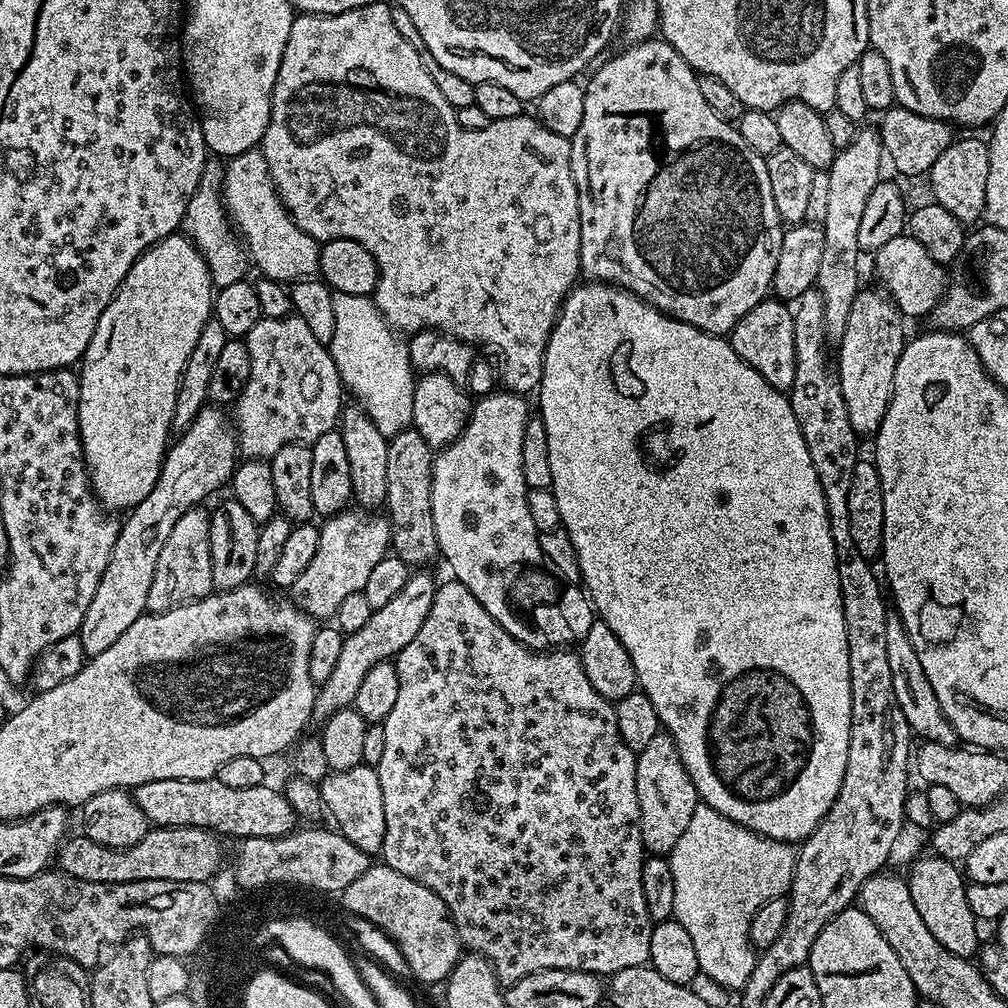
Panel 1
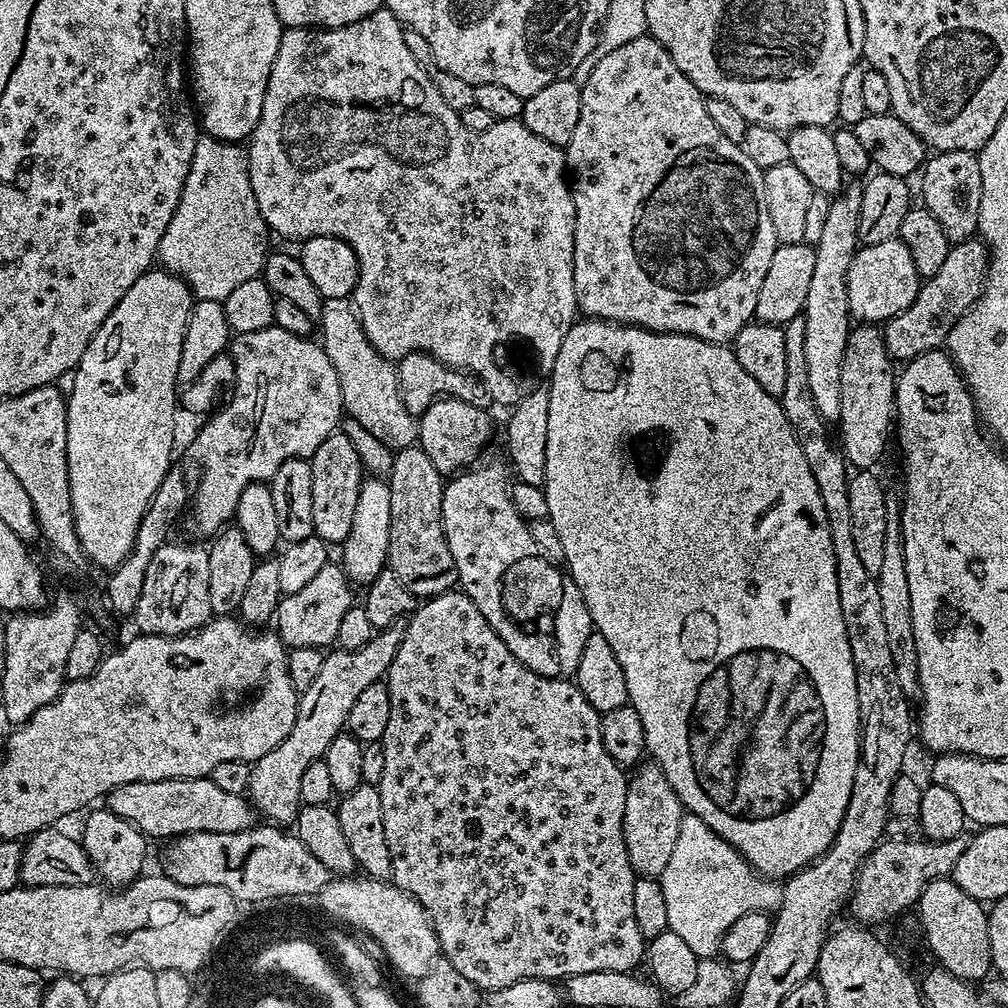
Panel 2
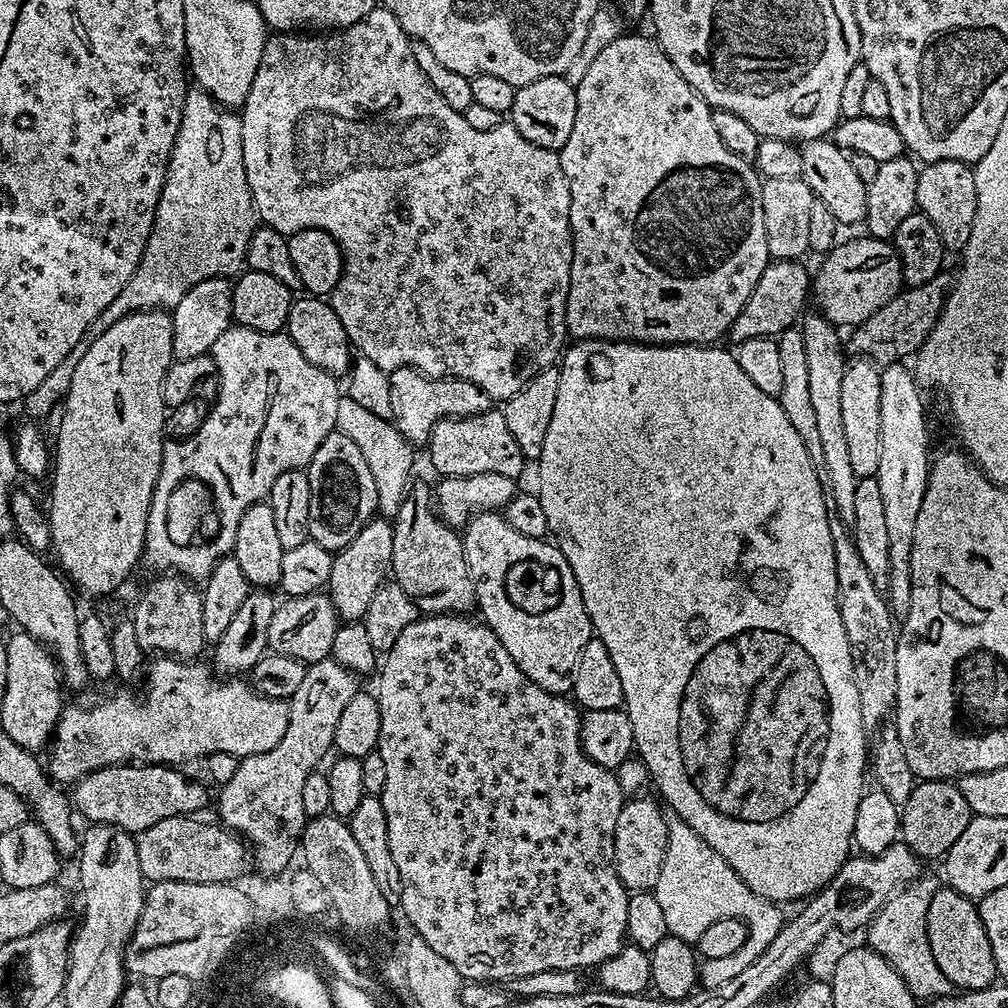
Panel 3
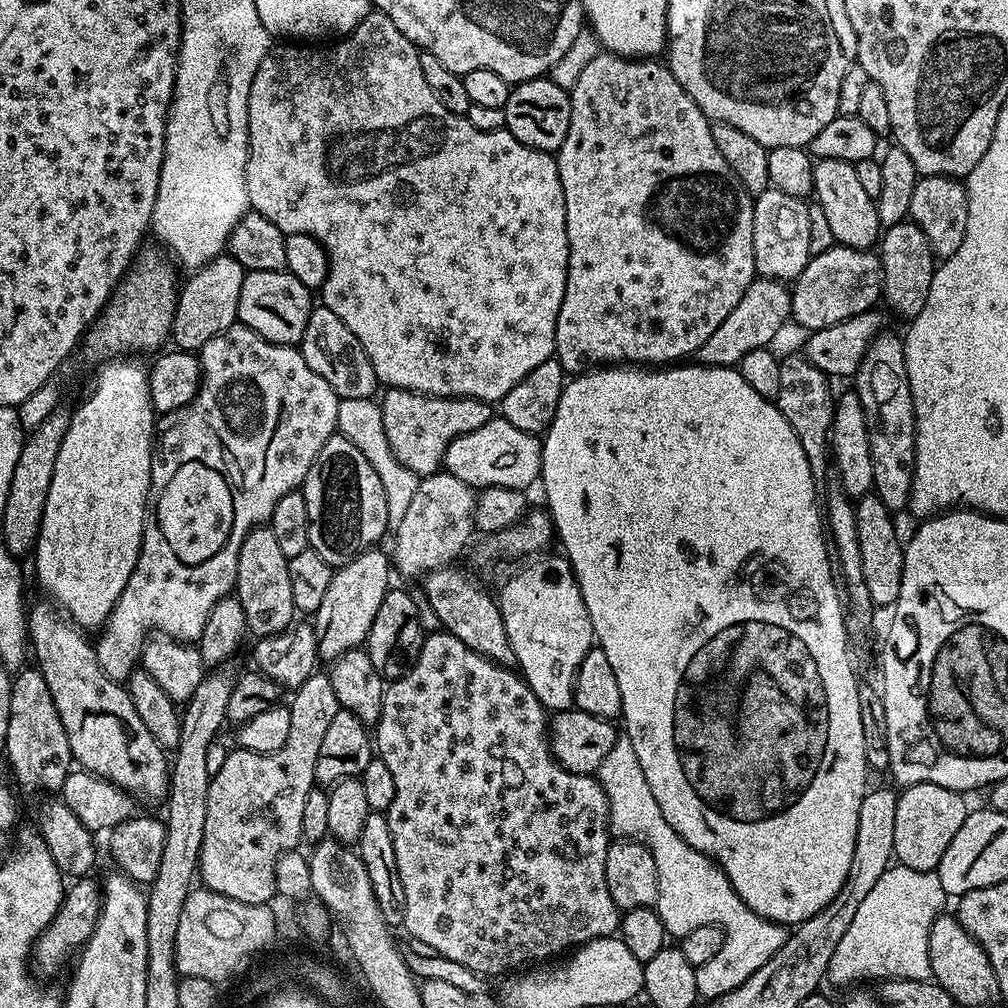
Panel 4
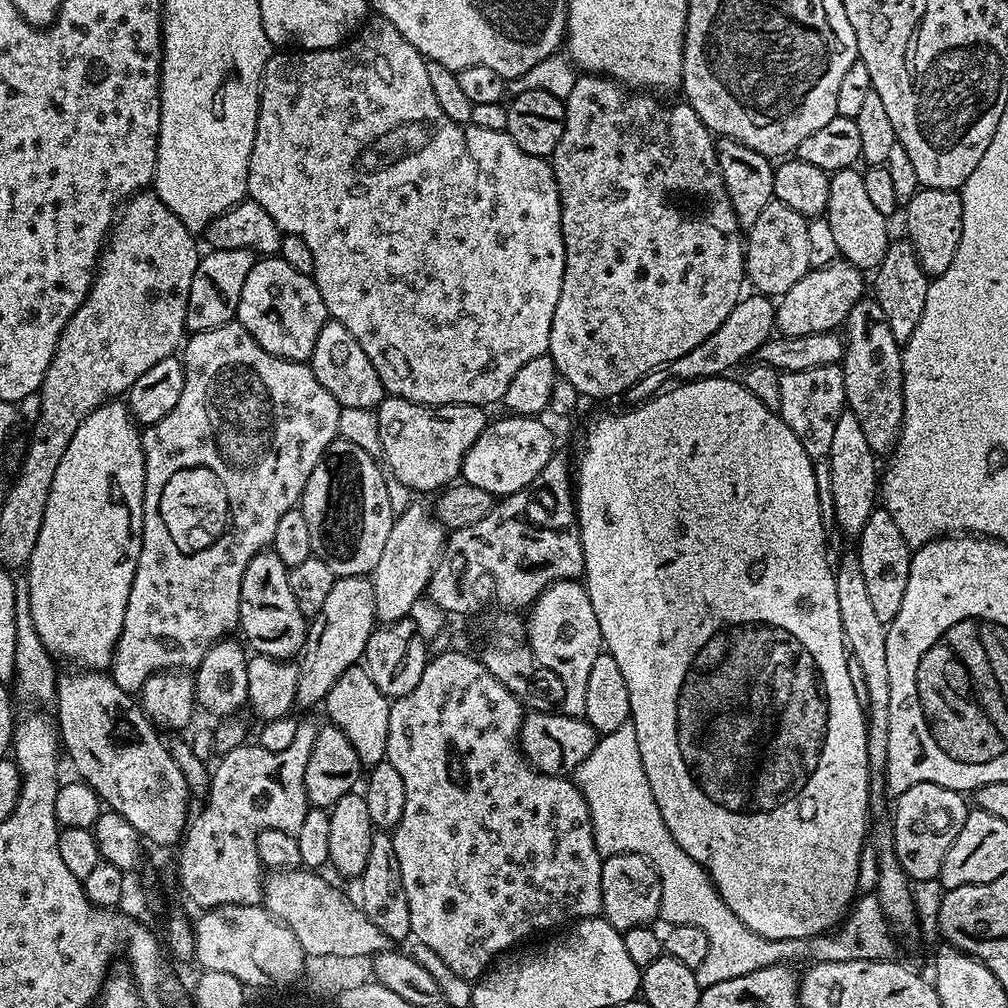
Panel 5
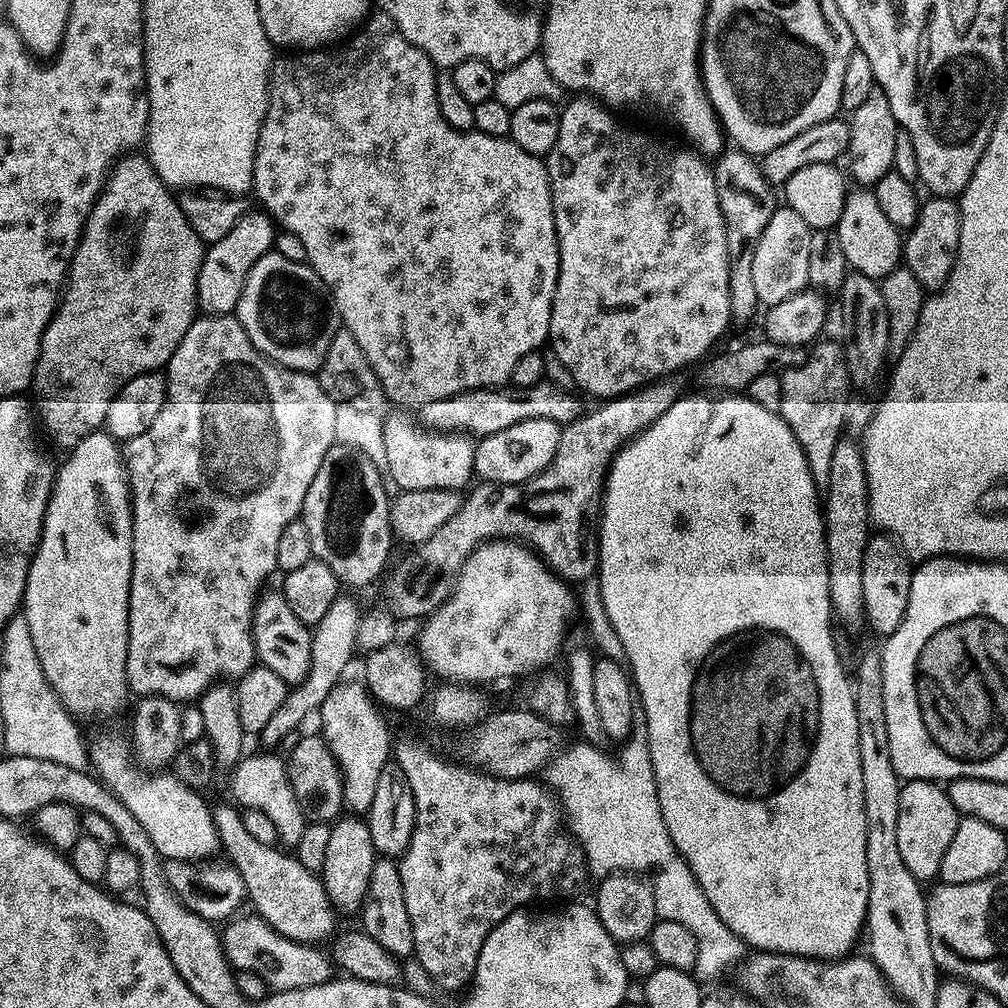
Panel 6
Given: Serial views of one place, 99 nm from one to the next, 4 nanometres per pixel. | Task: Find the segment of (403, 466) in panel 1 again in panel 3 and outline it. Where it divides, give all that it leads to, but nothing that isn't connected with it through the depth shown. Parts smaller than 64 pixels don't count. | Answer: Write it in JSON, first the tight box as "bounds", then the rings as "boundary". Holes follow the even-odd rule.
{"bounds":[391,484,476,614],"boundary":[[[424,484],[408,488],[401,509],[391,521],[394,534],[391,575],[424,614],[468,614],[476,608],[472,571],[464,557],[462,536],[434,511],[434,492]]]}

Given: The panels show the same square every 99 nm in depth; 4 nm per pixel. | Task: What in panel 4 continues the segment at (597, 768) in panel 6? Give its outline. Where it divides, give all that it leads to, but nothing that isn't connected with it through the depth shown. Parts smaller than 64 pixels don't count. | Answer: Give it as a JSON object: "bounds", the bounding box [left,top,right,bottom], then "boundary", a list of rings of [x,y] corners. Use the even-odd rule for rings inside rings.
{"bounds":[598,734,774,1002],"boundary":[[[626,734],[617,738],[614,742],[614,750],[606,754],[598,773],[598,779],[608,799],[608,826],[611,835],[616,838],[638,840],[647,846],[650,854],[654,854],[654,866],[658,866],[658,898],[654,907],[656,913],[662,918],[662,926],[668,931],[669,937],[679,938],[690,934],[690,930],[698,930],[698,926],[710,926],[711,924],[717,924],[724,932],[722,950],[718,950],[718,954],[714,954],[714,958],[710,958],[706,966],[696,969],[697,997],[701,1001],[711,1002],[717,1000],[719,996],[730,994],[730,990],[742,986],[742,982],[746,982],[746,978],[750,978],[754,970],[762,970],[762,966],[770,962],[774,951],[772,921],[764,920],[758,914],[754,914],[754,910],[750,910],[750,906],[746,906],[746,902],[738,898],[730,878],[726,878],[726,874],[715,859],[694,850],[694,846],[686,843],[678,834],[678,830],[674,830],[674,826],[666,822],[666,817],[662,814],[662,806],[654,802],[654,794],[646,783],[646,774],[642,774],[638,754],[634,754],[634,742],[630,742]]]}

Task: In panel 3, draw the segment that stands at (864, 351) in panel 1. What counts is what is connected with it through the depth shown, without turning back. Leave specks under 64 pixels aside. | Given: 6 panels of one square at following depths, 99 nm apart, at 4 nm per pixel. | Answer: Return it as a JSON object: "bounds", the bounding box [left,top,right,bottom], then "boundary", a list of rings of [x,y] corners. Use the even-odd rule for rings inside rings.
{"bounds":[842,358,882,478],"boundary":[[[854,358],[845,363],[842,374],[842,419],[846,443],[849,450],[850,463],[857,478],[875,476],[878,470],[878,461],[882,451],[882,438],[878,438],[882,430],[882,421],[878,406],[882,404],[882,386],[880,385],[880,368],[867,358]]]}

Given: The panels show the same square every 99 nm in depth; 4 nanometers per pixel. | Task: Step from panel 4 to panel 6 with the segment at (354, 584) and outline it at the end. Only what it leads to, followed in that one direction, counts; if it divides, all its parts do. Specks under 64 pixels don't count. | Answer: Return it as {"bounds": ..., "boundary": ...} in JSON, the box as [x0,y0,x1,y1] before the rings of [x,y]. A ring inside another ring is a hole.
{"bounds":[258,594,362,744],"boundary":[[[347,594],[337,596],[334,606],[330,606],[326,618],[318,622],[312,628],[312,649],[310,650],[310,670],[301,684],[289,687],[286,694],[286,702],[274,710],[274,715],[270,717],[270,722],[262,726],[258,733],[258,740],[264,744],[280,744],[284,736],[288,736],[308,715],[313,715],[314,710],[319,710],[322,702],[326,702],[326,694],[334,690],[334,686],[339,684],[344,672],[348,668],[348,663],[352,660],[352,655],[357,655],[358,649],[356,639],[358,638],[358,622],[362,615],[362,608],[359,608]]]}

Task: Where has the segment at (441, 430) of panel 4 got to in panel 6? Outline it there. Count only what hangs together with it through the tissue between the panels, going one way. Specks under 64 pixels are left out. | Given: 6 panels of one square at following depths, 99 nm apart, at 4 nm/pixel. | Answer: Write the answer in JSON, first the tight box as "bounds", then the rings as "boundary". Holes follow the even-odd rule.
{"bounds":[384,410,476,490],"boundary":[[[392,410],[384,416],[384,437],[386,438],[386,476],[397,485],[397,489],[410,490],[464,490],[469,487],[468,479],[473,479],[474,454],[476,444],[464,434],[445,434],[423,427],[415,415],[407,416],[407,411]]]}

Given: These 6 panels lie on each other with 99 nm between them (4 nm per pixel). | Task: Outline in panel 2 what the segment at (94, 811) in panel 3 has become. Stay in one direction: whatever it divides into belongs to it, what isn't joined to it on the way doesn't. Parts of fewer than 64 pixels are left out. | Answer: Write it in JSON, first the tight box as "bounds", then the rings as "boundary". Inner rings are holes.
{"bounds":[106,778,258,838],"boundary":[[[209,778],[126,782],[108,793],[106,806],[149,838],[175,838],[190,832],[230,834],[253,827],[258,820],[253,805],[243,795],[223,791]]]}

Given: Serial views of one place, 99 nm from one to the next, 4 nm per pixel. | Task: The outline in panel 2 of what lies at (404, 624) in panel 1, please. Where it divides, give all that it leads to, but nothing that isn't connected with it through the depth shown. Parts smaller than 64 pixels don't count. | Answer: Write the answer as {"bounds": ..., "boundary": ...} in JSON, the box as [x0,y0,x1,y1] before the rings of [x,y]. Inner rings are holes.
{"bounds":[246,626,402,826],"boundary":[[[396,626],[381,628],[362,646],[337,647],[336,652],[329,651],[325,655],[322,670],[318,670],[318,678],[310,682],[306,691],[299,693],[296,717],[290,734],[286,734],[284,741],[274,746],[270,754],[262,754],[262,758],[251,765],[246,792],[261,817],[269,816],[272,819],[269,821],[276,826],[295,825],[296,815],[302,807],[302,770],[306,770],[310,762],[323,760],[326,746],[334,742],[339,732],[345,731],[354,698],[358,698],[358,694],[362,694],[366,686],[381,683],[387,672],[389,675],[396,662],[396,651],[402,647],[398,629]]]}

